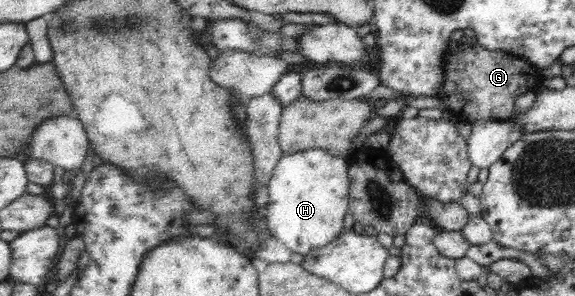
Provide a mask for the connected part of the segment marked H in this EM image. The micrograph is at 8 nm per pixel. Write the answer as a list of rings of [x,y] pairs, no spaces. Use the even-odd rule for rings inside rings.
[[[323,148],[301,149],[295,153],[286,153],[275,166],[269,186],[269,202],[265,205],[268,232],[278,238],[291,252],[309,254],[313,248],[321,248],[333,242],[344,232],[345,215],[348,214],[351,179],[350,157],[327,153]]]

